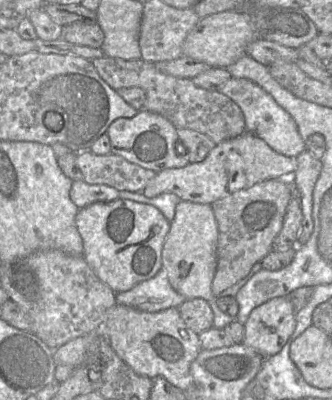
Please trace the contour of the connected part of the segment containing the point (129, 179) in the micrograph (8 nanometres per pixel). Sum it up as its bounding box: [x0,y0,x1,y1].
[76,151,157,192]

